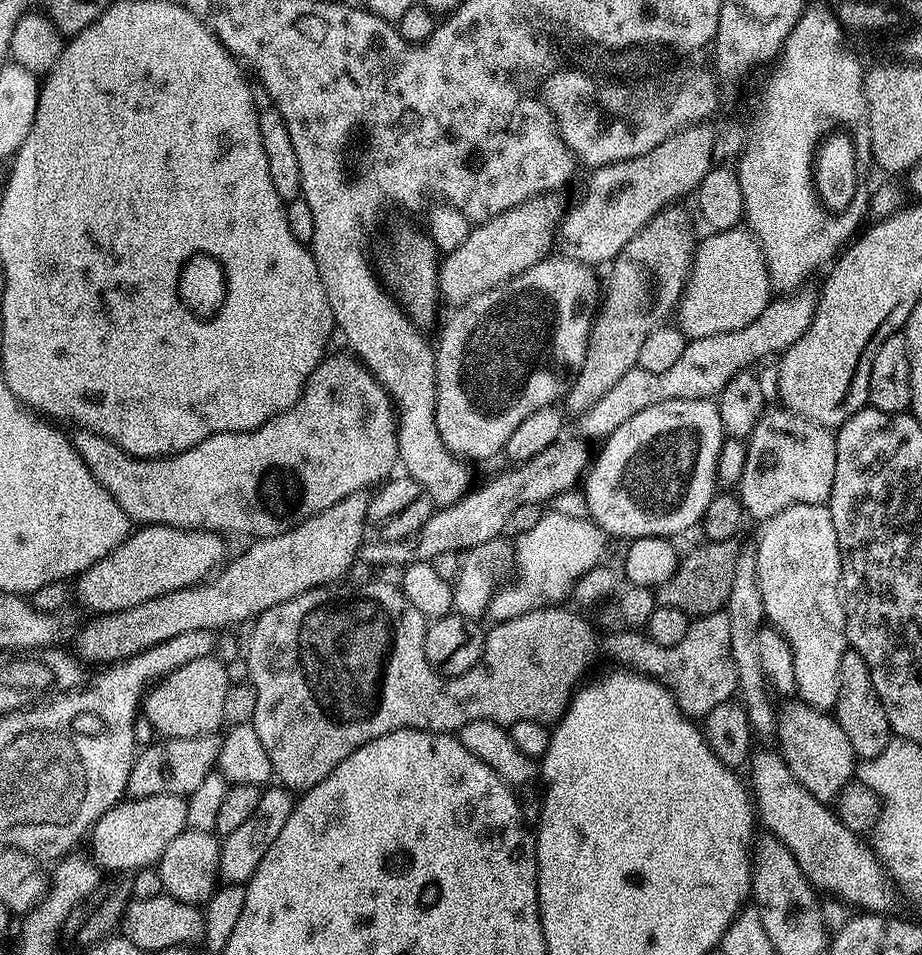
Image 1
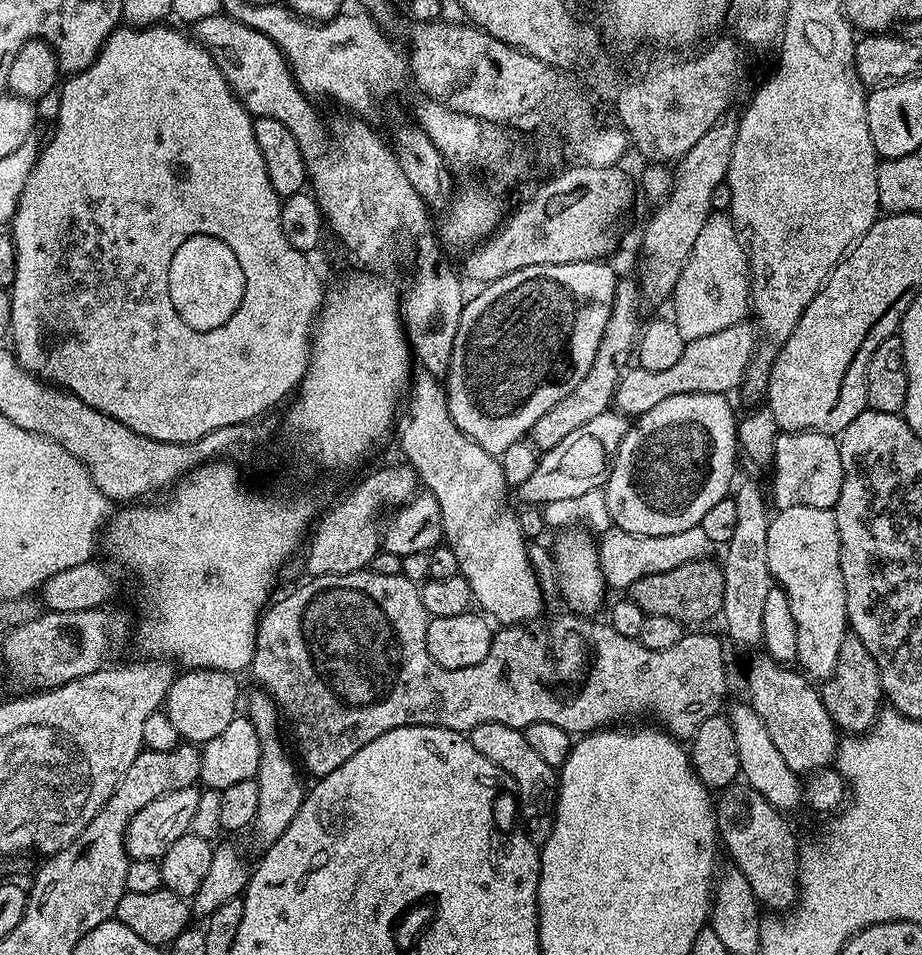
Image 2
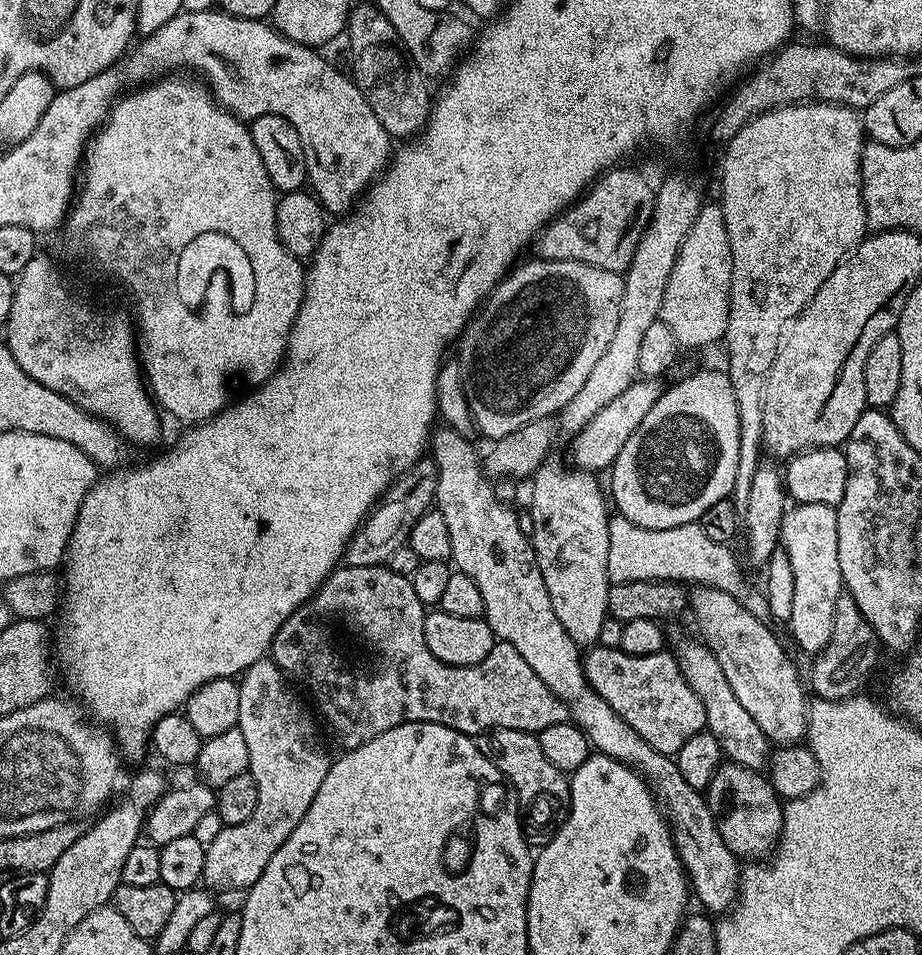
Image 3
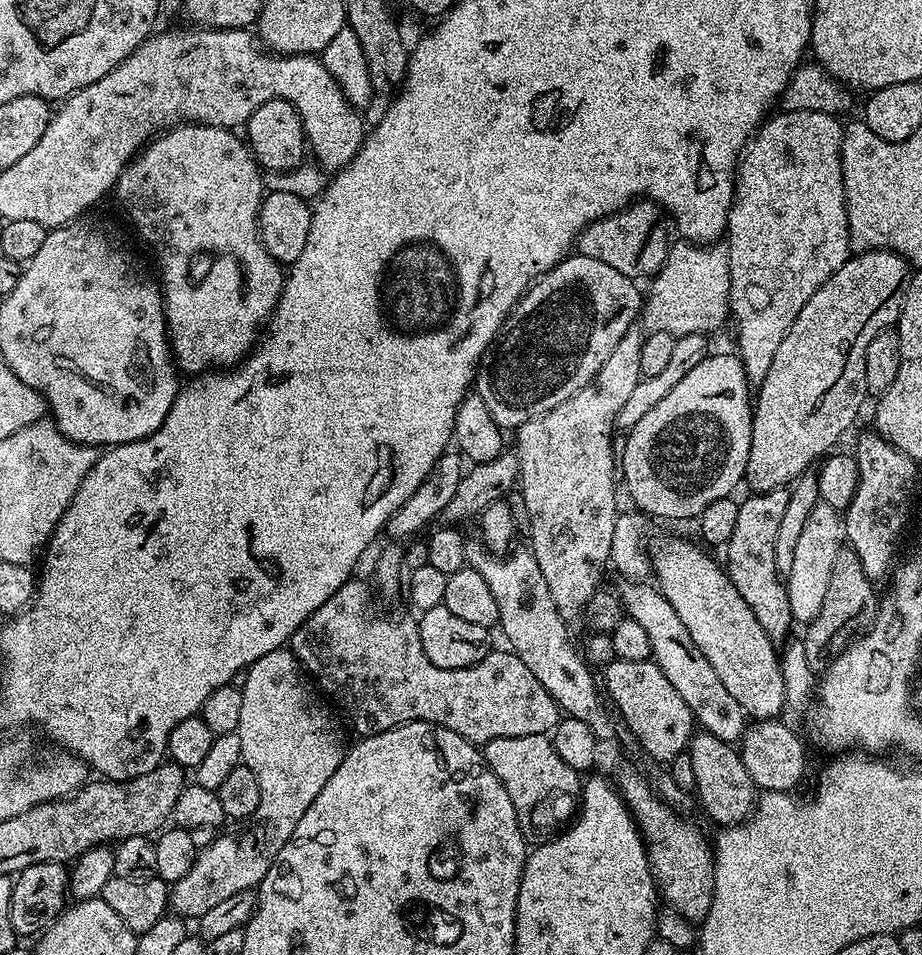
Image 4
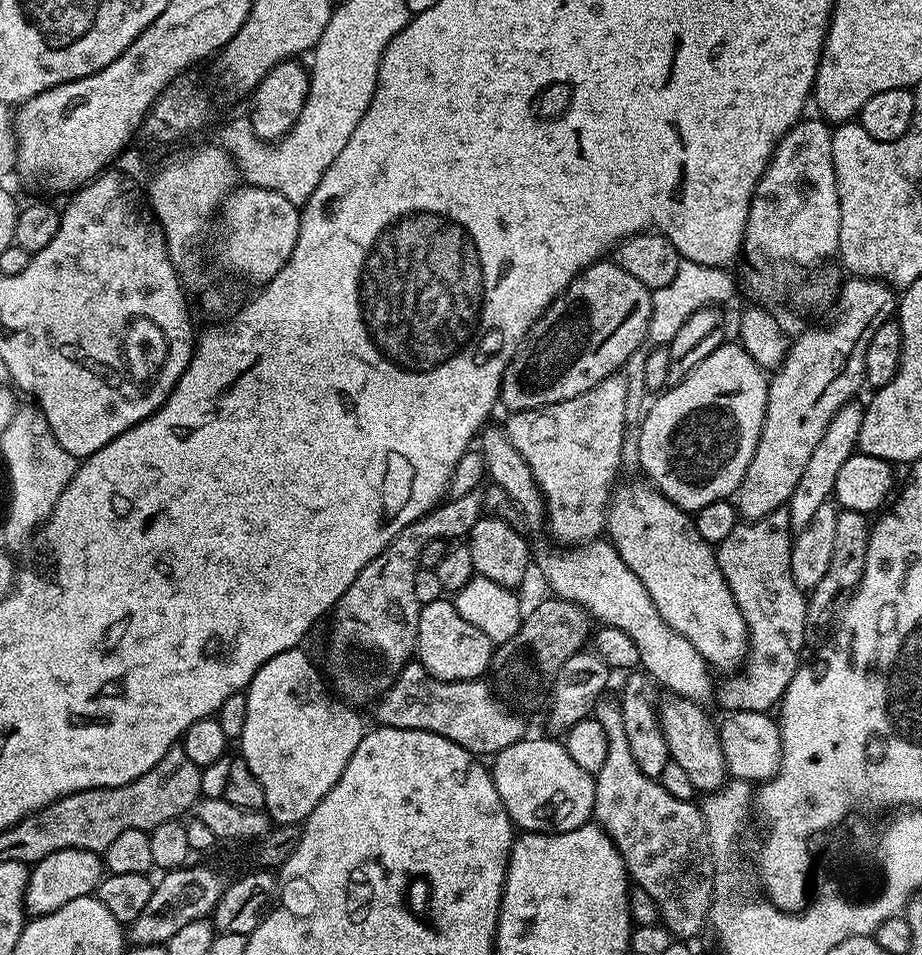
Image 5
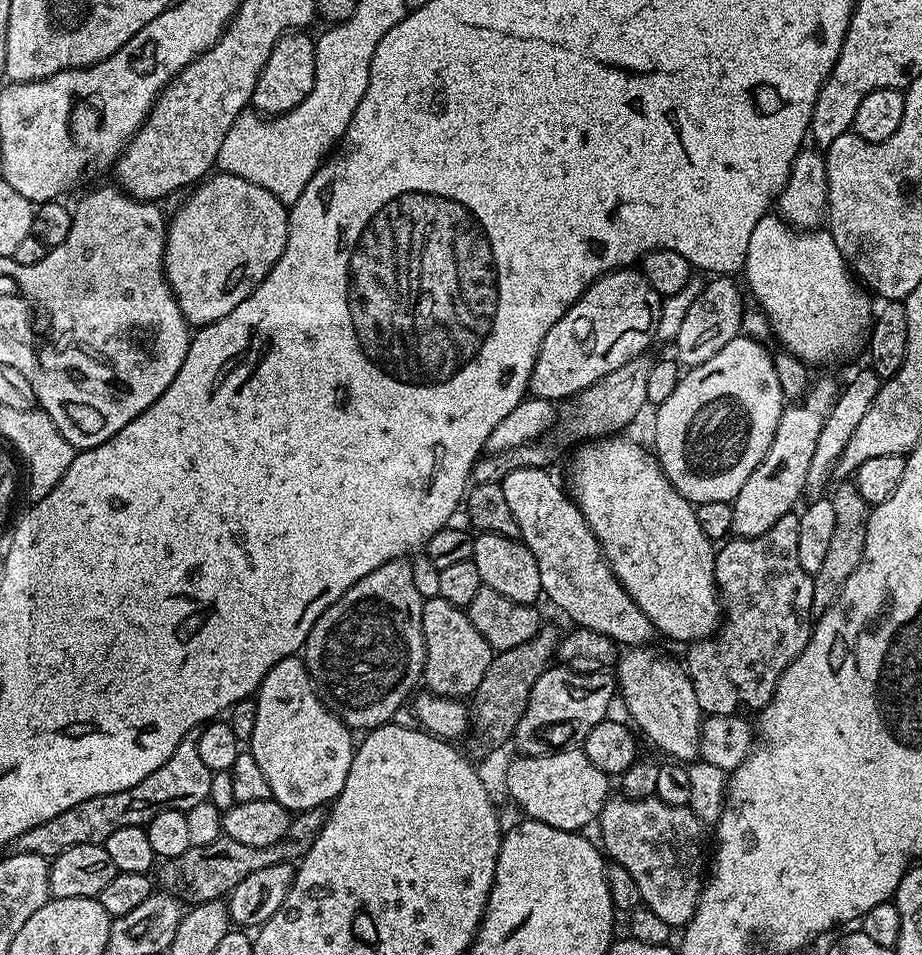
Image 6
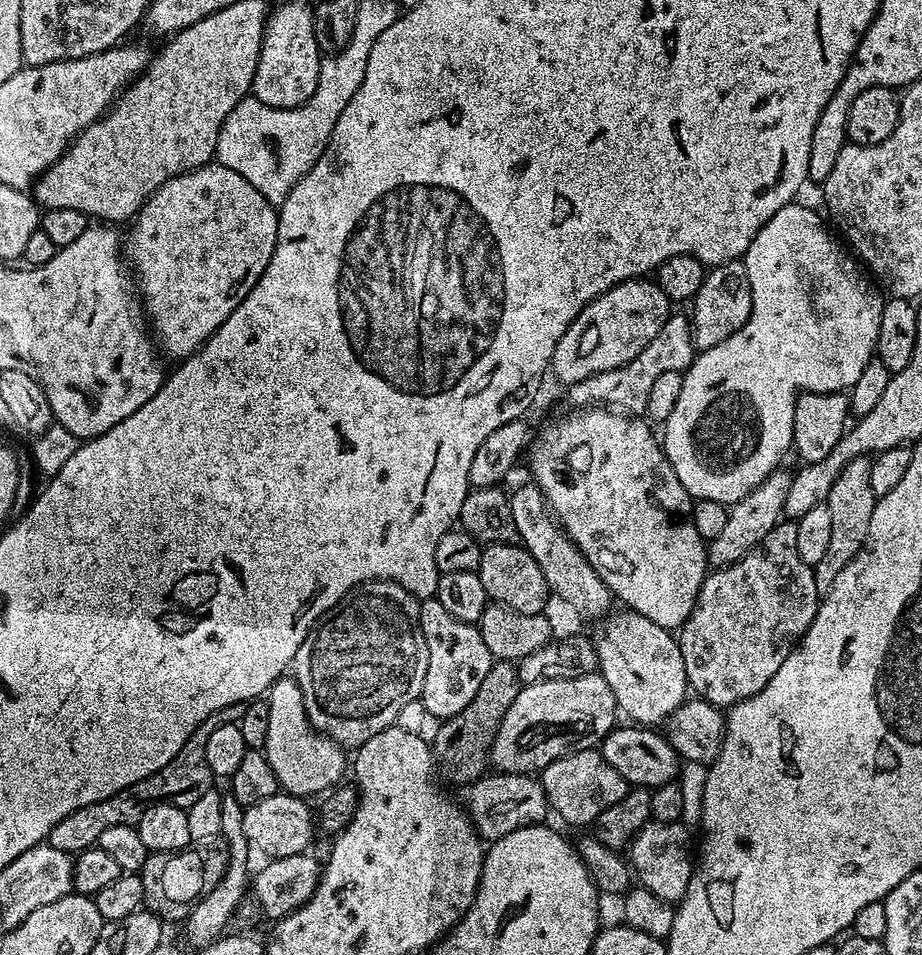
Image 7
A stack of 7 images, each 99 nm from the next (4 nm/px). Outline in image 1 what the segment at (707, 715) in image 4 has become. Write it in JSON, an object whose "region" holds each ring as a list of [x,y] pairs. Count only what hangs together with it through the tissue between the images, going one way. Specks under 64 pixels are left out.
{"region":[[[768,748],[753,751],[750,757],[750,791],[758,820],[771,835],[777,836],[794,854],[794,862],[802,870],[809,884],[821,893],[829,892],[829,897],[853,904],[856,910],[868,914],[888,914],[898,901],[898,892],[888,873],[884,871],[876,853],[859,835],[851,832],[840,821],[840,817],[825,801],[814,798],[806,786],[794,778],[790,766],[779,751]]]}

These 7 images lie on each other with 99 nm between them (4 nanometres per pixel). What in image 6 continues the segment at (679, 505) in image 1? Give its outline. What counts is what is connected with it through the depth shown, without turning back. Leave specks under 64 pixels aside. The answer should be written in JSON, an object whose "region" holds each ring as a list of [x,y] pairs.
{"region":[[[746,335],[735,336],[714,358],[706,358],[696,368],[689,368],[674,386],[674,394],[666,398],[656,409],[656,448],[654,455],[660,461],[666,478],[693,505],[702,502],[731,502],[742,490],[742,485],[762,462],[770,442],[774,442],[774,430],[778,430],[778,418],[782,418],[786,397],[778,382],[773,353],[764,349],[759,340]]]}

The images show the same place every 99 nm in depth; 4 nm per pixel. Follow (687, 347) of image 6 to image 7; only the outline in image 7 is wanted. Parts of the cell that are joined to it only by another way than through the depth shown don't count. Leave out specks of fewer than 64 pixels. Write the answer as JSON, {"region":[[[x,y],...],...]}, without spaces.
{"region":[[[743,259],[728,260],[717,264],[705,275],[698,294],[690,301],[690,319],[692,321],[692,340],[697,349],[718,346],[730,334],[734,334],[745,324],[752,313],[752,295],[750,294],[750,278],[746,274]]]}

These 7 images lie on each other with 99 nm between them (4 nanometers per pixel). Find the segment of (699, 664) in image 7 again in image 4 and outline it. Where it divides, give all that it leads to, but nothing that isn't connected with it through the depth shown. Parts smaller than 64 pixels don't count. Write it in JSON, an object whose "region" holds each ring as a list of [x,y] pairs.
{"region":[[[787,487],[748,494],[745,500],[739,501],[734,534],[730,534],[730,542],[726,546],[726,571],[730,582],[734,582],[734,590],[738,590],[742,598],[746,598],[746,606],[754,610],[754,618],[758,618],[762,630],[766,630],[773,642],[786,639],[788,631],[794,628],[788,585],[782,579],[778,566],[774,566],[774,542],[788,503],[790,491]]]}

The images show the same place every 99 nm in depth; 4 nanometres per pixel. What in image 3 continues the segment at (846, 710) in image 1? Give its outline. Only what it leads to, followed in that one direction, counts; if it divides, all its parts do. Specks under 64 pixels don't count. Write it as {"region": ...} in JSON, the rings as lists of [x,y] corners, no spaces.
{"region":[[[841,594],[834,606],[834,630],[830,642],[826,642],[823,650],[815,653],[813,659],[816,661],[812,664],[811,691],[813,688],[816,691],[815,695],[822,700],[846,700],[857,695],[863,689],[860,687],[867,682],[868,675],[876,668],[876,648],[878,649],[878,641],[870,622],[866,622],[866,618],[862,618],[862,610],[858,610],[852,596]]]}

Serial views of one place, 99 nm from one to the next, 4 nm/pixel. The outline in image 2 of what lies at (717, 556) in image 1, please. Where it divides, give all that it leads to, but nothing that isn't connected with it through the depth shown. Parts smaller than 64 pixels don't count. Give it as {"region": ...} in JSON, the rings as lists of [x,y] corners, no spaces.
{"region":[[[712,558],[686,562],[672,570],[638,578],[630,587],[630,598],[643,610],[645,616],[674,618],[685,626],[700,626],[703,620],[721,615],[724,607],[724,570]]]}

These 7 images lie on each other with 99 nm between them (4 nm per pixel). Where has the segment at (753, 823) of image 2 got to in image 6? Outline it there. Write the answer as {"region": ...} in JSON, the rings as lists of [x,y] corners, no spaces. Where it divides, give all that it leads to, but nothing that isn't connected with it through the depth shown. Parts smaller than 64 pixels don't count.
{"region":[[[632,646],[628,652],[619,657],[614,669],[615,679],[618,681],[618,692],[624,695],[624,704],[632,715],[631,723],[638,729],[639,735],[649,740],[656,748],[665,752],[665,757],[676,762],[692,762],[700,754],[700,729],[702,727],[702,713],[698,706],[698,698],[694,695],[694,686],[690,682],[685,665],[660,652],[655,652],[652,646]]]}

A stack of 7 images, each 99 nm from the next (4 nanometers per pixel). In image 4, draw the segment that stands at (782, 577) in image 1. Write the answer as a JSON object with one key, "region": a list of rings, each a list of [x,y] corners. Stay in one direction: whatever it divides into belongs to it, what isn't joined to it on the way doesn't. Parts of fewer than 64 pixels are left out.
{"region":[[[819,503],[810,512],[810,518],[806,518],[806,526],[798,538],[798,546],[794,550],[794,562],[790,565],[790,574],[786,578],[788,585],[788,597],[790,598],[790,610],[793,621],[797,625],[807,626],[814,618],[818,618],[818,612],[822,610],[822,602],[826,598],[826,589],[830,587],[830,573],[834,571],[834,558],[838,558],[842,547],[842,512],[841,509],[826,503]]]}

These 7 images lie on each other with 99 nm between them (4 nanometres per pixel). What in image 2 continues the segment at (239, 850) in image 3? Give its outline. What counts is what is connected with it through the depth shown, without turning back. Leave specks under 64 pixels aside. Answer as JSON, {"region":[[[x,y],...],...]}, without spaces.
{"region":[[[262,690],[255,691],[251,694],[248,709],[246,709],[247,718],[254,726],[262,748],[258,774],[255,778],[258,782],[258,814],[254,833],[256,832],[256,840],[260,846],[267,846],[273,844],[278,838],[282,838],[286,826],[294,822],[294,814],[298,814],[306,795],[306,784],[300,781],[301,769],[294,762],[294,765],[292,764],[278,738],[280,715],[276,705],[268,693]]]}

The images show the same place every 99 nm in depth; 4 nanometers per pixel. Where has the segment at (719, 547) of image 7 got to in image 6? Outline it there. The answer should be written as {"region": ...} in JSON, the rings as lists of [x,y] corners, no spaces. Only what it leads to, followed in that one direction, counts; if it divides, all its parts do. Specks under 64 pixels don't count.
{"region":[[[813,379],[802,399],[785,407],[782,418],[778,418],[778,430],[774,430],[774,442],[770,442],[770,450],[766,450],[754,474],[746,478],[742,490],[738,490],[730,502],[734,510],[732,531],[739,539],[766,534],[766,530],[770,530],[770,526],[774,526],[782,514],[793,511],[797,507],[795,504],[802,500],[806,474],[814,458],[814,446],[818,442],[818,434],[822,434],[824,419],[836,401],[837,391],[838,384],[834,381]]]}

